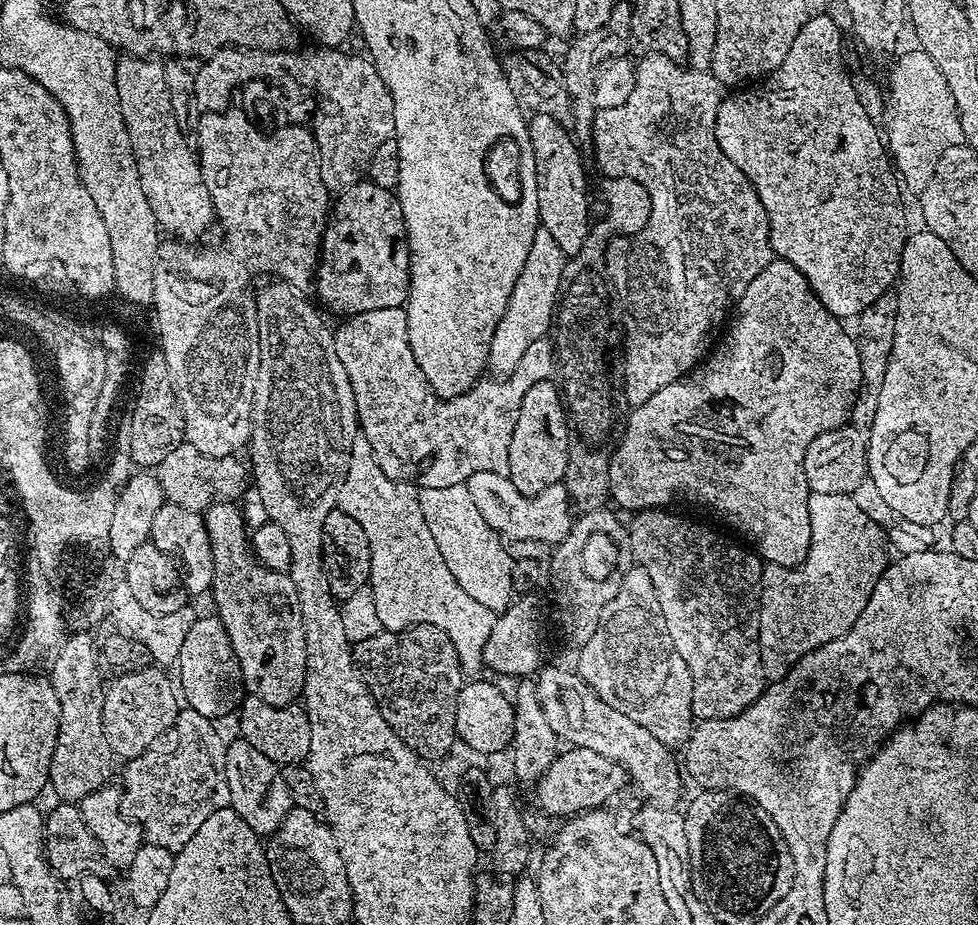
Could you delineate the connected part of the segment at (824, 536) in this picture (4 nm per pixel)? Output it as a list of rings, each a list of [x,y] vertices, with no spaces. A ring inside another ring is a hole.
[[[813,492],[808,497],[808,505],[810,506],[810,550],[806,554],[806,558],[796,568],[783,568],[777,564],[769,564],[765,567],[762,578],[760,579],[760,635],[758,637],[758,643],[760,645],[762,666],[764,667],[765,673],[772,678],[779,678],[786,675],[810,650],[814,650],[818,646],[822,646],[826,642],[830,642],[834,638],[846,634],[846,630],[850,630],[850,626],[854,626],[854,621],[858,619],[858,614],[862,614],[866,602],[870,602],[870,594],[874,590],[878,578],[890,563],[888,544],[884,541],[885,529],[877,522],[874,522],[857,505],[851,494],[818,494],[817,492]]]

